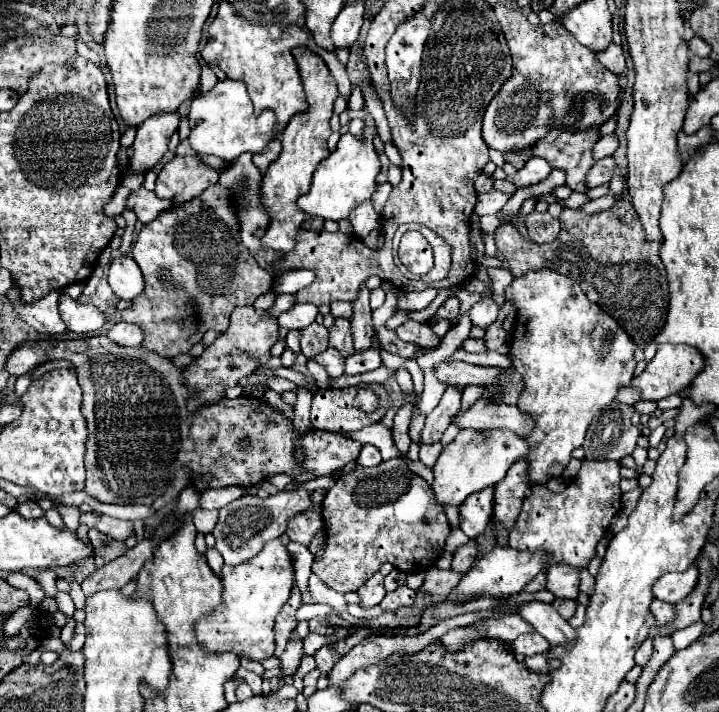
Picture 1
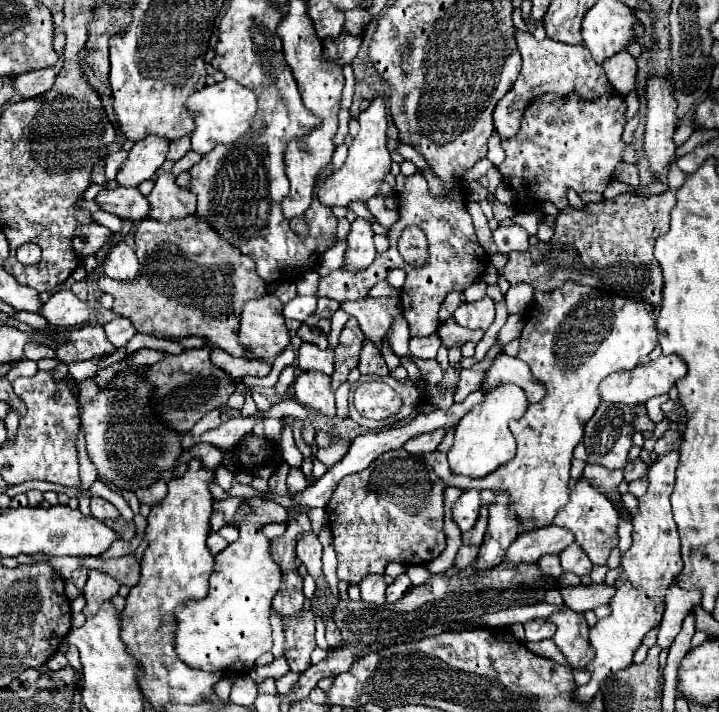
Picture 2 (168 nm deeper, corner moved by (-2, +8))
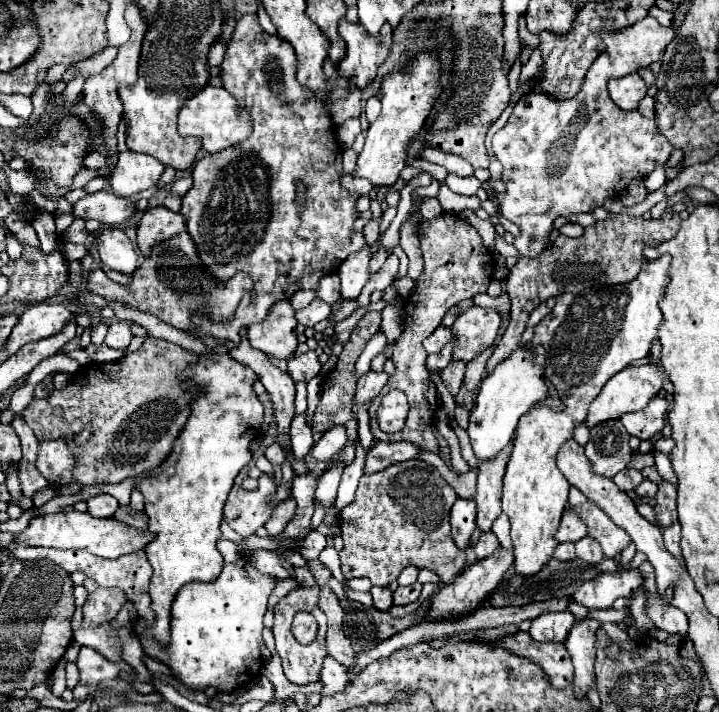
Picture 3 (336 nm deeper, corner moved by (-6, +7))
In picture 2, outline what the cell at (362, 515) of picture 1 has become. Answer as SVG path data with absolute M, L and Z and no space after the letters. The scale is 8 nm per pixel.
M394 449L386 455L380 455L368 469L360 471L358 475L346 475L346 479L338 483L326 507L334 549L338 555L338 579L360 583L366 575L382 575L384 567L392 561L402 565L426 565L436 559L446 547L444 489L446 483L434 473L434 469L420 455L412 455L404 449Z

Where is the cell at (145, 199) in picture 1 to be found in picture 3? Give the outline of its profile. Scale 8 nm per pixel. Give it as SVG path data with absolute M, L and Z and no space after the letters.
M94 192L78 200L72 212L76 218L84 218L84 220L94 218L104 224L118 226L136 214L136 206L130 198L114 196L110 192Z

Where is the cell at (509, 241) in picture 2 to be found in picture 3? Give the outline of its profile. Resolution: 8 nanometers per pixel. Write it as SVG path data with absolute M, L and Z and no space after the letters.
M646 16L638 24L632 24L630 28L624 28L618 32L610 32L608 28L602 28L600 32L606 44L606 52L602 52L602 56L598 56L598 60L594 60L594 64L588 68L582 88L576 96L572 96L570 100L558 100L548 92L532 90L518 100L518 104L514 106L508 118L506 128L494 134L492 148L496 158L504 166L502 180L506 182L506 194L498 196L498 204L500 204L502 216L512 220L522 230L522 234L513 242L520 256L534 258L546 248L552 222L558 216L580 214L596 206L602 206L606 198L620 196L632 180L646 178L656 166L664 164L672 154L672 144L662 134L658 134L654 120L640 116L638 110L622 112L610 100L606 84L614 76L626 76L630 72L638 72L638 68L642 66L650 66L652 62L656 62L660 58L660 52L676 36L674 28L662 28L658 20L654 20L652 16Z

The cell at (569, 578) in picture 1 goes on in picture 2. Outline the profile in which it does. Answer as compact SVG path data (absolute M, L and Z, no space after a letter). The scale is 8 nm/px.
M576 543L566 547L560 553L560 559L562 559L562 569L564 571L572 571L576 575L590 575L590 571L592 571L592 561L584 553L584 549L578 547Z

